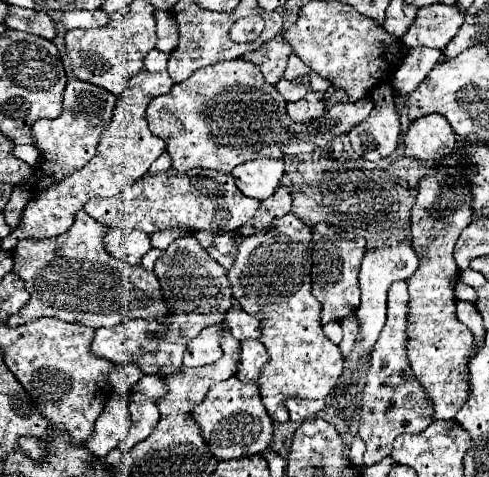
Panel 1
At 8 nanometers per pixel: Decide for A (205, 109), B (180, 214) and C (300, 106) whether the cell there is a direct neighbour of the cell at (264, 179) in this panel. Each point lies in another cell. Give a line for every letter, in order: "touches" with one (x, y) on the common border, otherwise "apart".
A: touches (256, 158)
B: touches (241, 189)
C: apart

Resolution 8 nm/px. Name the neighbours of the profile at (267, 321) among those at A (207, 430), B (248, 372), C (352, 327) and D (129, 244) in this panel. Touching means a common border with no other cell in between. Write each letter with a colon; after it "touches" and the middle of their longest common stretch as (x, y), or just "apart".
A: touches (262, 403)
B: touches (266, 360)
C: touches (340, 352)
D: apart

